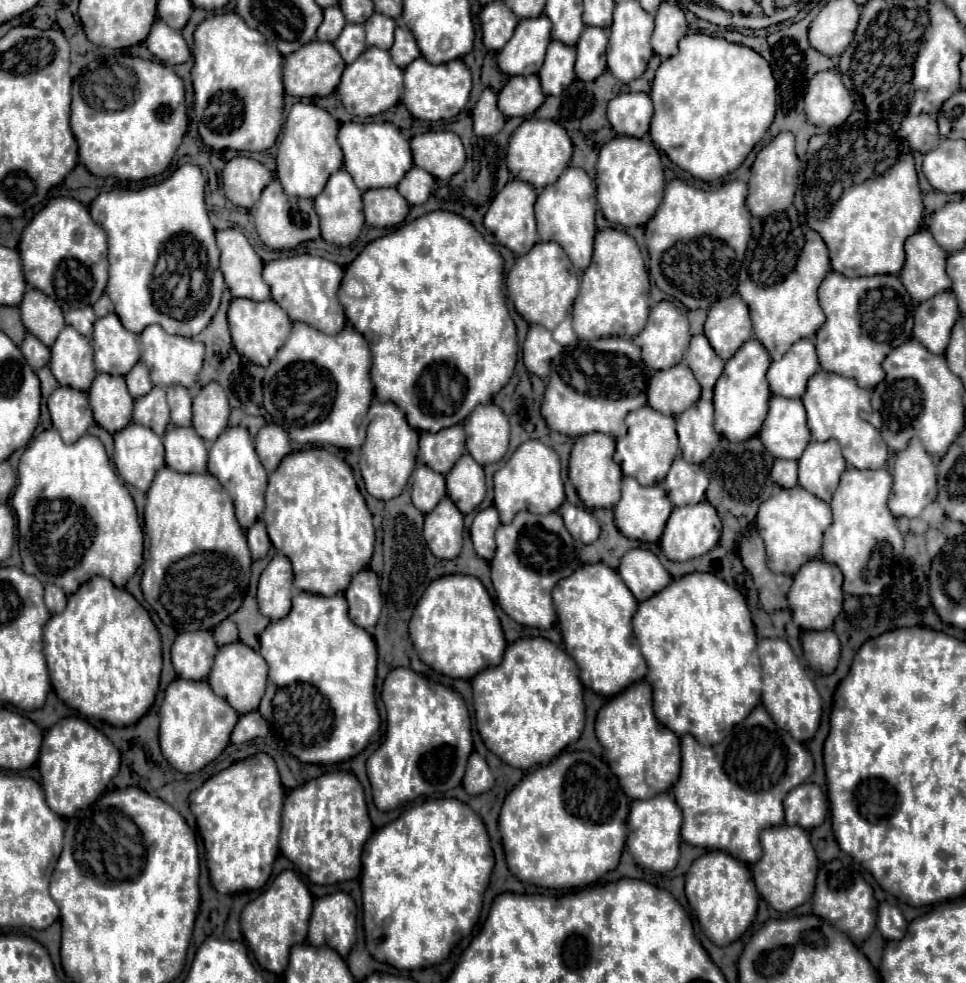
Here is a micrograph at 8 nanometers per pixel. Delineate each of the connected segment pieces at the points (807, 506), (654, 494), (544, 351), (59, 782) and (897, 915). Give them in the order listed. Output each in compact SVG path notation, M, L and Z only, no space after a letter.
M800 485L782 489L778 495L766 499L756 515L756 529L766 545L768 567L774 573L794 575L806 561L820 555L822 533L832 523L830 505L816 495L804 491Z
M632 477L622 479L622 499L614 507L616 527L620 529L622 535L626 535L630 539L654 543L660 539L660 535L664 531L664 523L668 521L670 513L672 513L672 501L668 499L668 493L664 491L662 485L644 487L640 483L636 483L636 479L632 479Z
M530 325L530 331L526 335L526 341L522 345L522 357L524 365L530 373L538 377L546 377L550 373L552 359L562 351L562 347L556 343L554 351L554 339L552 333L542 325Z
M64 717L44 733L37 761L42 775L42 788L50 809L62 817L72 817L76 811L92 805L118 773L120 753L98 729L80 717Z
M887 902L879 904L877 928L884 935L884 939L902 939L906 927L907 923L899 907Z

